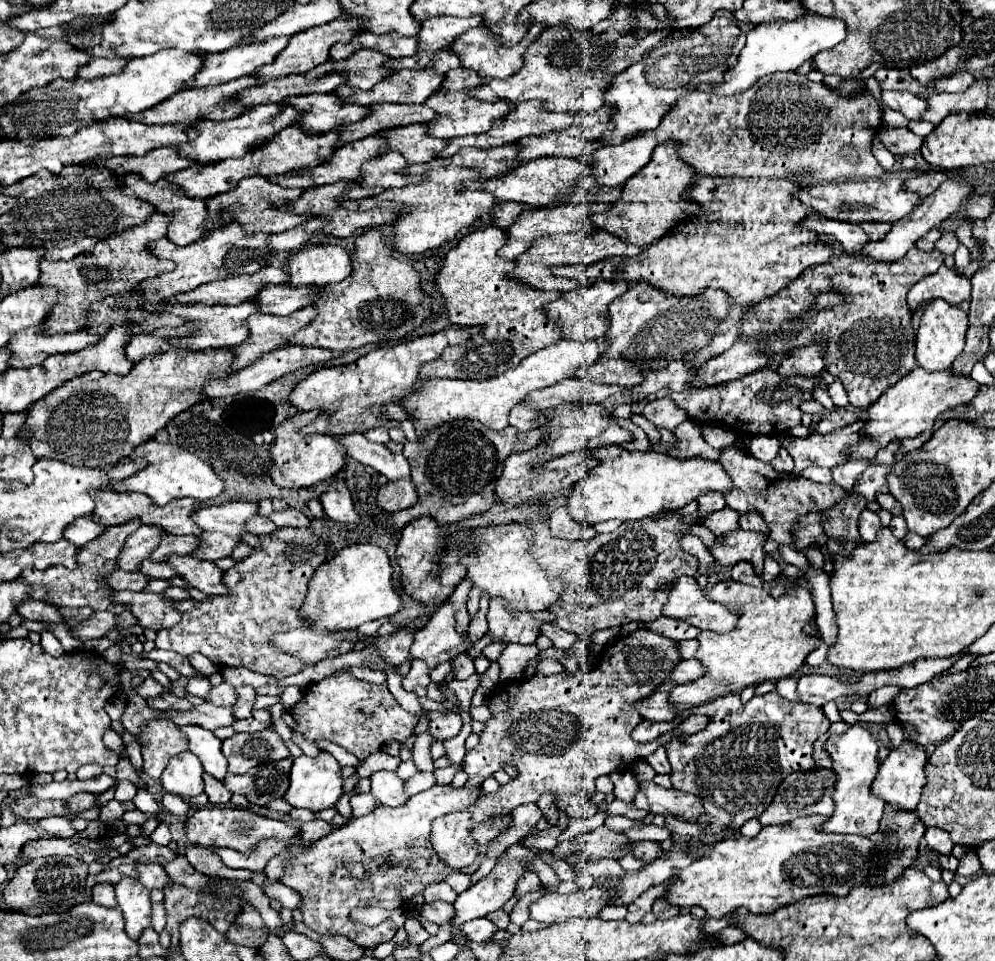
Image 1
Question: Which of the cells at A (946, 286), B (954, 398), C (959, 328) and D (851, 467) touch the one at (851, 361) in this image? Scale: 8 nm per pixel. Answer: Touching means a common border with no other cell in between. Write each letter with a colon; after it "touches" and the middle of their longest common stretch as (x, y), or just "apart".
A: touches (908, 305)
B: touches (890, 386)
C: touches (915, 350)
D: apart

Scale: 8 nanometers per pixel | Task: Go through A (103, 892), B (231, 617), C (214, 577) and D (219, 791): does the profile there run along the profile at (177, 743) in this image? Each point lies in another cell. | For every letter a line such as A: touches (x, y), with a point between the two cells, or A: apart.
A: apart
B: apart
C: apart
D: apart

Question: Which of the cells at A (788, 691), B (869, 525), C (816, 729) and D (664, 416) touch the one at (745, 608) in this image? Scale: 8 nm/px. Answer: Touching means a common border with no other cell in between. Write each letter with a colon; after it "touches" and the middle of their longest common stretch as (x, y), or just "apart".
A: touches (785, 677)
B: apart
C: touches (720, 697)
D: apart

